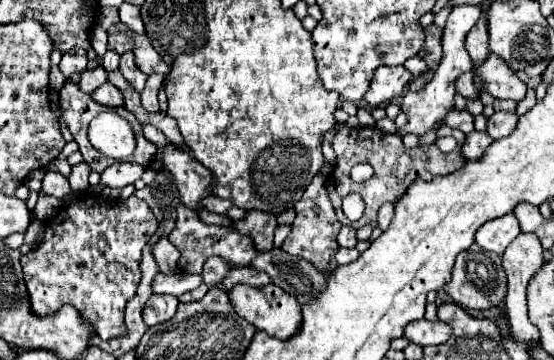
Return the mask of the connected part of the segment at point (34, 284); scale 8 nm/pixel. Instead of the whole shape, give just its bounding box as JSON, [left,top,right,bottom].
[20,191,158,341]

